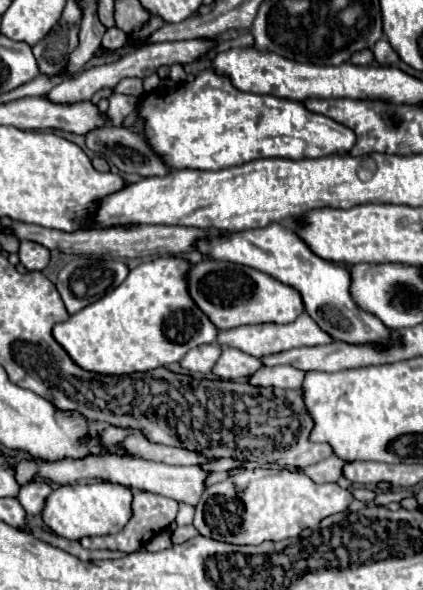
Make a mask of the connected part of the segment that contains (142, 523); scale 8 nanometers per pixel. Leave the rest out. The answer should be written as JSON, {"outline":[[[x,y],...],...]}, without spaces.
{"outline":[[[136,492],[134,500],[132,500],[132,518],[128,520],[128,524],[116,532],[116,534],[106,534],[106,536],[94,536],[94,538],[82,538],[80,544],[88,550],[100,550],[100,548],[108,548],[108,550],[124,550],[124,552],[136,552],[140,548],[144,548],[156,534],[160,534],[162,530],[166,530],[178,512],[178,502],[166,496],[158,496],[158,494],[150,494],[150,492]]]}

